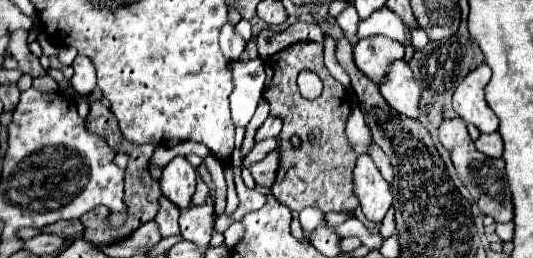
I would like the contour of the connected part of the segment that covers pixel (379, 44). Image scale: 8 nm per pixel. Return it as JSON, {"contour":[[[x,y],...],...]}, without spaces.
{"contour":[[[382,35],[362,39],[354,47],[354,61],[358,69],[366,77],[370,77],[376,85],[386,81],[390,65],[402,57],[404,57],[404,47],[398,41],[392,41]]]}

